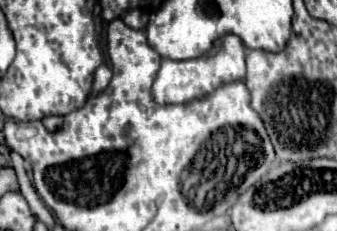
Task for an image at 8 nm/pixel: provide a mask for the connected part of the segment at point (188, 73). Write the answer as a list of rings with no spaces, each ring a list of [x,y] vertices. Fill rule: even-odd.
[[[226,34],[214,42],[208,54],[202,54],[194,60],[170,60],[164,58],[160,70],[152,84],[152,96],[158,104],[184,104],[196,98],[204,98],[206,94],[214,92],[222,84],[230,84],[236,80],[244,80],[246,62],[244,62],[246,48],[242,40],[234,34]]]

